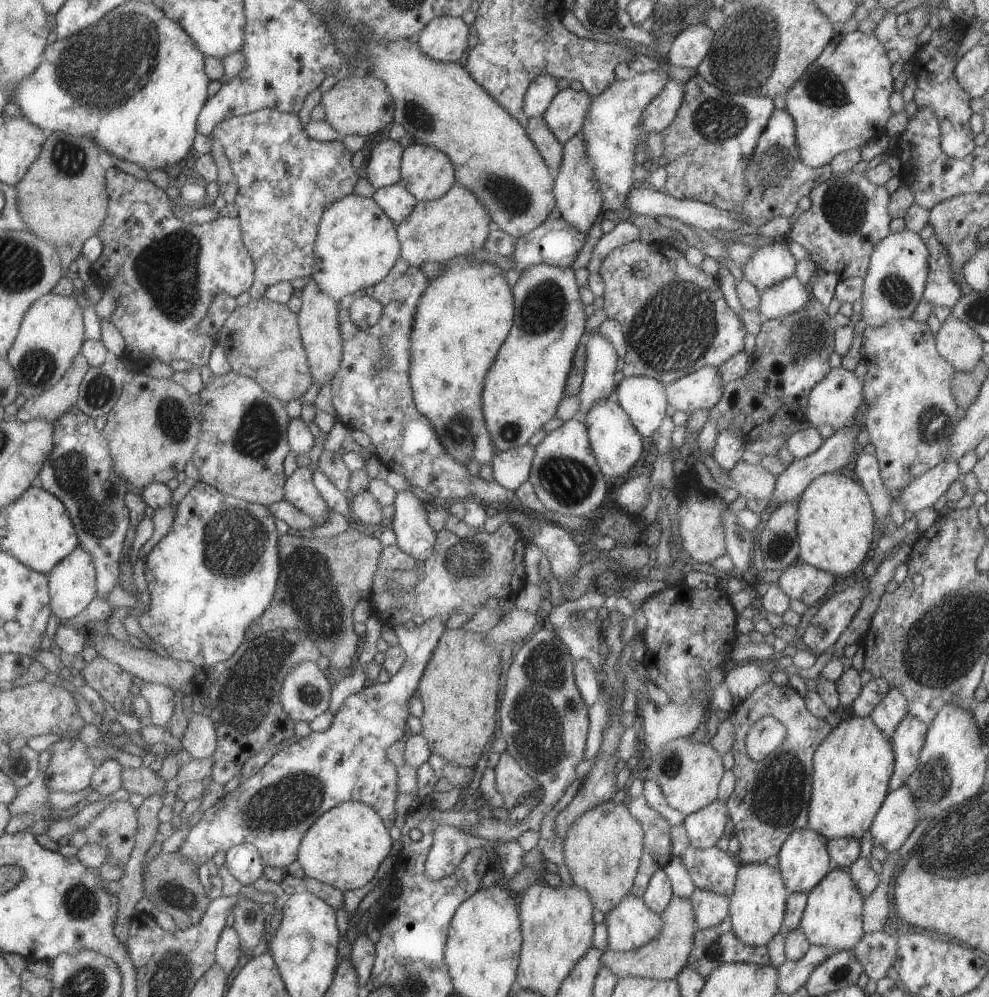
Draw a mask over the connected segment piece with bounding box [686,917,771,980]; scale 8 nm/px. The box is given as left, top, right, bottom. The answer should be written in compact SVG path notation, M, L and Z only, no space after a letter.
M730 918L706 930L697 930L686 966L705 980L722 964L771 964L767 946L750 947L734 935Z

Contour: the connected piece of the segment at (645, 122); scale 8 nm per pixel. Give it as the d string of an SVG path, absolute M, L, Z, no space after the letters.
M668 78L666 86L662 88L659 96L656 96L642 112L642 126L646 134L660 132L672 123L678 115L678 110L682 106L682 96L684 96L684 85L678 84L672 78Z

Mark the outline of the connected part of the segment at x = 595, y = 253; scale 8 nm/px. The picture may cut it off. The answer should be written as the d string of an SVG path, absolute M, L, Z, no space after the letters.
M621 221L609 234L604 234L592 250L592 258L586 268L590 273L599 273L604 258L619 245L629 244L639 240L640 231L629 221Z

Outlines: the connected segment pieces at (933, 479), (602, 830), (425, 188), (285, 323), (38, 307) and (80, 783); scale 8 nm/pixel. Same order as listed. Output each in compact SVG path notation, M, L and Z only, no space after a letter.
M943 460L922 476L912 480L898 494L898 498L893 500L900 502L905 512L916 513L921 509L932 507L954 482L959 481L960 474L964 473L960 472L958 462Z
M610 801L602 806L596 806L594 810L586 812L584 816L580 816L568 830L568 834L563 840L563 848L566 858L565 865L576 886L582 888L584 892L588 892L594 909L608 914L633 888L632 884L634 884L634 878L638 876L641 857L644 853L644 830L623 803Z
M413 142L404 147L400 165L399 182L417 201L438 200L457 182L450 158L426 144Z
M266 297L260 300L252 299L249 304L237 307L228 316L228 320L224 322L224 326L217 333L215 340L224 350L224 355L232 366L233 372L252 378L262 386L262 390L282 400L283 403L302 399L313 384L306 350L299 332L297 314L292 312L287 304L272 302Z
M48 293L38 298L26 312L6 359L14 370L19 394L26 400L37 399L58 384L70 370L86 340L82 308L73 297Z
M61 739L48 749L52 758L44 773L44 784L50 793L77 793L89 787L97 764L88 755L88 746L82 740Z

